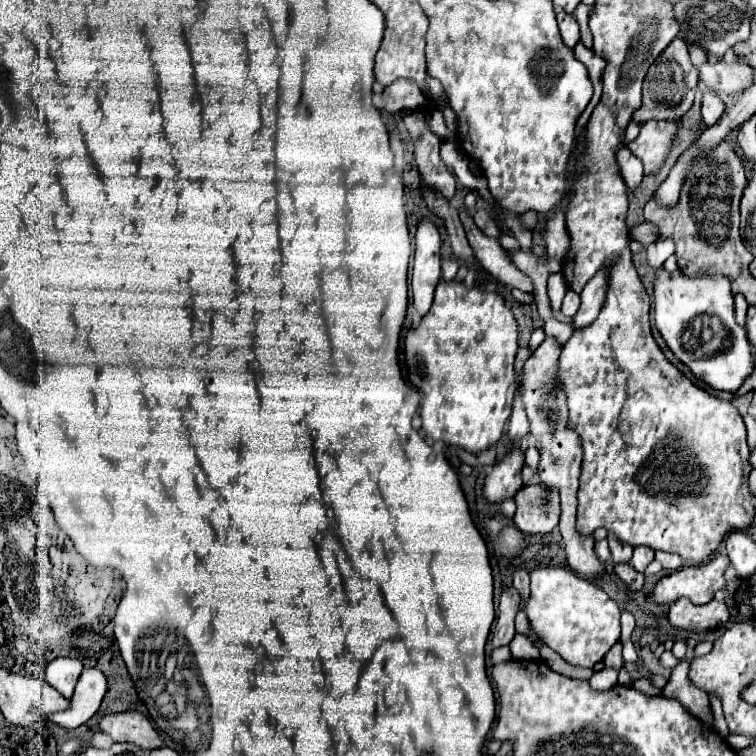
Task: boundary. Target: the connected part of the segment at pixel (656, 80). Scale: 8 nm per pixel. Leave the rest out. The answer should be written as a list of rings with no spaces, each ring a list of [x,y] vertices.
[[[676,38],[648,68],[642,88],[642,106],[638,112],[634,112],[634,122],[644,124],[648,120],[680,120],[694,102],[696,84],[698,84],[698,70],[690,62],[686,42],[682,38]]]

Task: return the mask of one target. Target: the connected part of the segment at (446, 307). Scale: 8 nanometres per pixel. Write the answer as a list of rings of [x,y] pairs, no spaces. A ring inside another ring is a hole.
[[[440,280],[434,294],[434,304],[428,314],[404,338],[403,362],[408,368],[408,382],[424,392],[424,404],[420,406],[422,430],[426,438],[466,446],[470,452],[482,452],[490,444],[498,442],[504,424],[512,412],[512,404],[506,404],[508,392],[518,386],[514,372],[514,356],[518,350],[518,322],[506,308],[502,294],[486,292],[478,286],[466,288],[458,280]]]

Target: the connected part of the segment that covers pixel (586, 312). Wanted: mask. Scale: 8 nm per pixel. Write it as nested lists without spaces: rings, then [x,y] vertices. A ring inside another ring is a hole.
[[[600,270],[582,290],[580,294],[580,310],[574,314],[572,318],[572,326],[574,330],[582,330],[586,326],[590,326],[590,322],[594,322],[594,318],[598,316],[602,302],[606,296],[606,270]]]

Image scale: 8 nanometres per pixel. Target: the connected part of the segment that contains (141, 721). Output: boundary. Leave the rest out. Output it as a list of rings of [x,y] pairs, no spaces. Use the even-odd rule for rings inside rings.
[[[128,710],[122,714],[108,714],[100,720],[100,728],[114,742],[132,742],[142,750],[156,750],[164,746],[160,734],[154,730],[150,720],[136,710]]]

